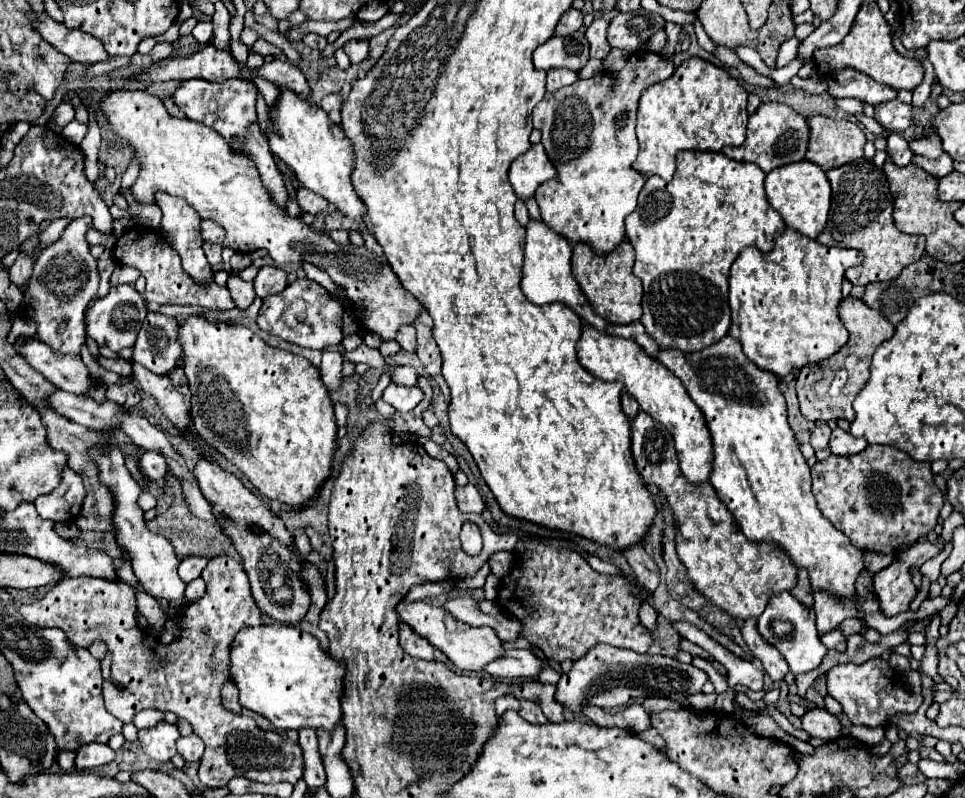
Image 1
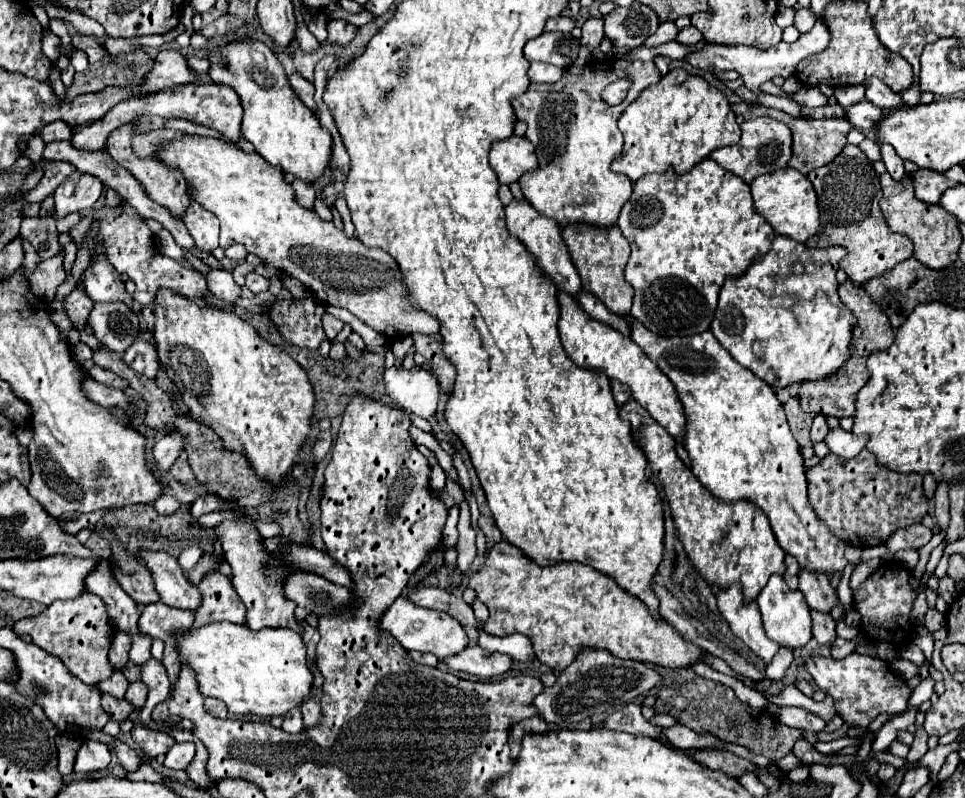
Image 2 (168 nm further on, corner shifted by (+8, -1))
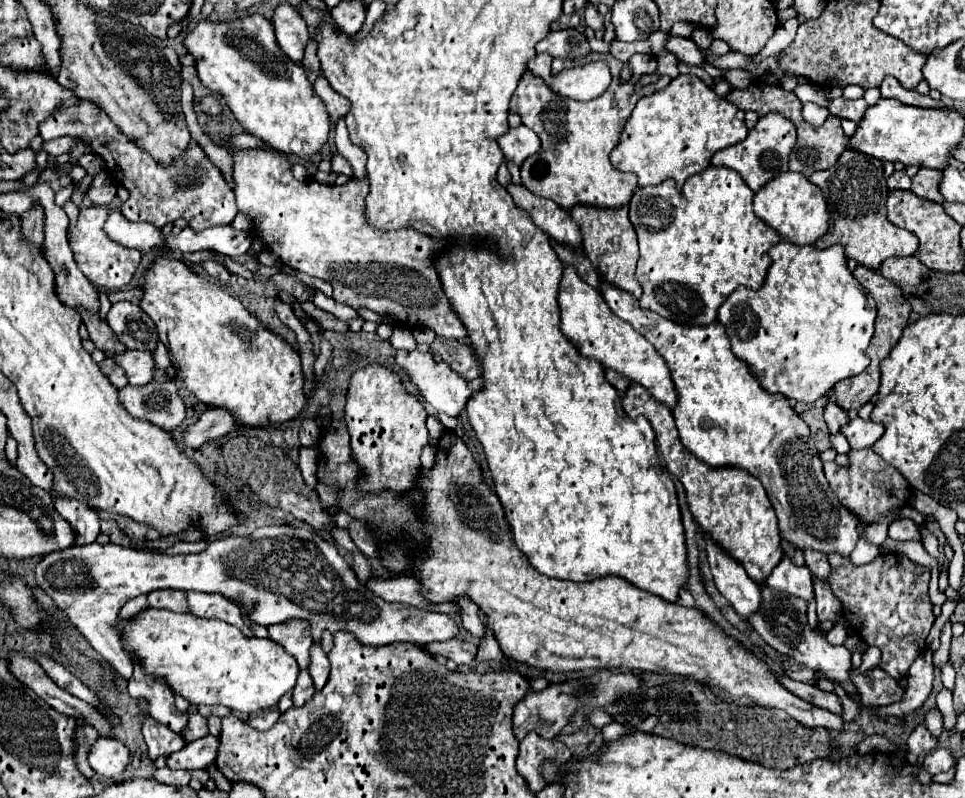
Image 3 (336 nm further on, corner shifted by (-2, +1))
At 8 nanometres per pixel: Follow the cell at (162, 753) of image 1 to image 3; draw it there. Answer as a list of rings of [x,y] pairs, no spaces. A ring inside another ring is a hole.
[[[139,700],[139,702],[141,702],[141,708],[145,712],[145,716],[143,716],[143,738],[149,746],[149,758],[155,760],[163,754],[169,756],[169,754],[181,750],[185,746],[183,736],[179,736],[177,732],[171,732],[167,726],[153,720],[147,712],[147,700]]]

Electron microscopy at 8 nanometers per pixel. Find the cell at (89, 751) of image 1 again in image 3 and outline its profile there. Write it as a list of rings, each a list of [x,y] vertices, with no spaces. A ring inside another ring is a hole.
[[[97,738],[89,752],[89,764],[95,774],[113,778],[121,774],[129,764],[129,750],[115,738]]]

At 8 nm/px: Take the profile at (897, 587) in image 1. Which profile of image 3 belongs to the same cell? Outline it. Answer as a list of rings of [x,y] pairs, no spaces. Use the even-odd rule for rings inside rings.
[[[829,554],[831,590],[843,604],[851,628],[869,646],[881,650],[881,664],[895,680],[907,676],[915,658],[925,650],[925,639],[935,622],[929,602],[929,570],[899,554],[879,554],[873,562],[853,566],[849,558]]]

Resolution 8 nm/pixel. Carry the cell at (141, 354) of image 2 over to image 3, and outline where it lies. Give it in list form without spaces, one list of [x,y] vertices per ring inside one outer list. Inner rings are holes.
[[[129,350],[129,352],[119,354],[115,360],[127,372],[129,384],[137,384],[137,386],[149,384],[157,374],[153,354],[147,350]]]

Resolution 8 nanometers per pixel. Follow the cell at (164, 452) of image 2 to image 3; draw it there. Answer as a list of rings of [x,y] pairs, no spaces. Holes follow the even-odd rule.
[[[213,408],[213,410],[203,412],[195,424],[185,428],[183,442],[187,448],[199,450],[203,444],[207,444],[211,440],[219,440],[219,438],[235,432],[237,428],[239,428],[239,424],[235,424],[235,420],[231,420],[231,416],[227,416],[227,412]]]

